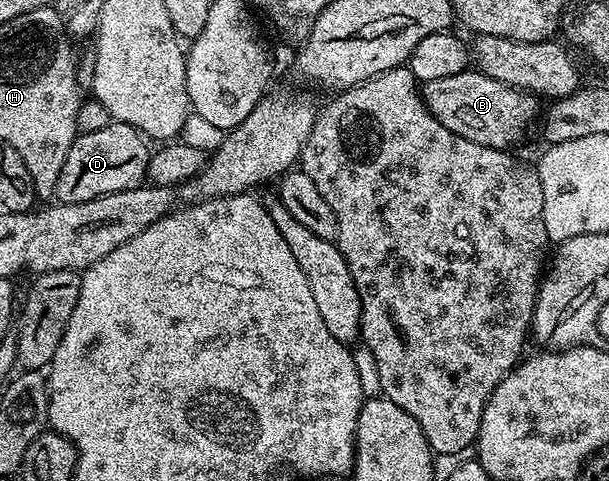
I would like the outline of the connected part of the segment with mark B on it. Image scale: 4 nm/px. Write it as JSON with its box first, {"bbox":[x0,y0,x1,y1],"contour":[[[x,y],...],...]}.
{"bbox":[420,68,539,150],"contour":[[[466,68],[455,76],[426,82],[420,91],[425,107],[441,124],[451,128],[451,132],[496,150],[512,147],[512,142],[519,141],[528,132],[529,125],[539,118],[536,93],[503,84],[476,68]]]}

